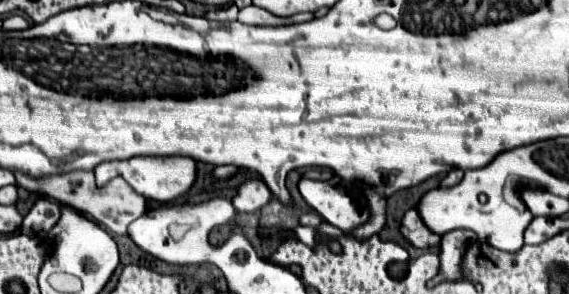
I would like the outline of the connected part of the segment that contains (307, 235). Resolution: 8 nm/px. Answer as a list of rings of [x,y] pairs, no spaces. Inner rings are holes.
[[[298,225],[298,227],[294,229],[294,233],[298,235],[298,239],[300,239],[302,243],[306,243],[306,245],[314,247],[315,239],[314,229],[312,229],[312,227],[302,227],[302,225]]]

